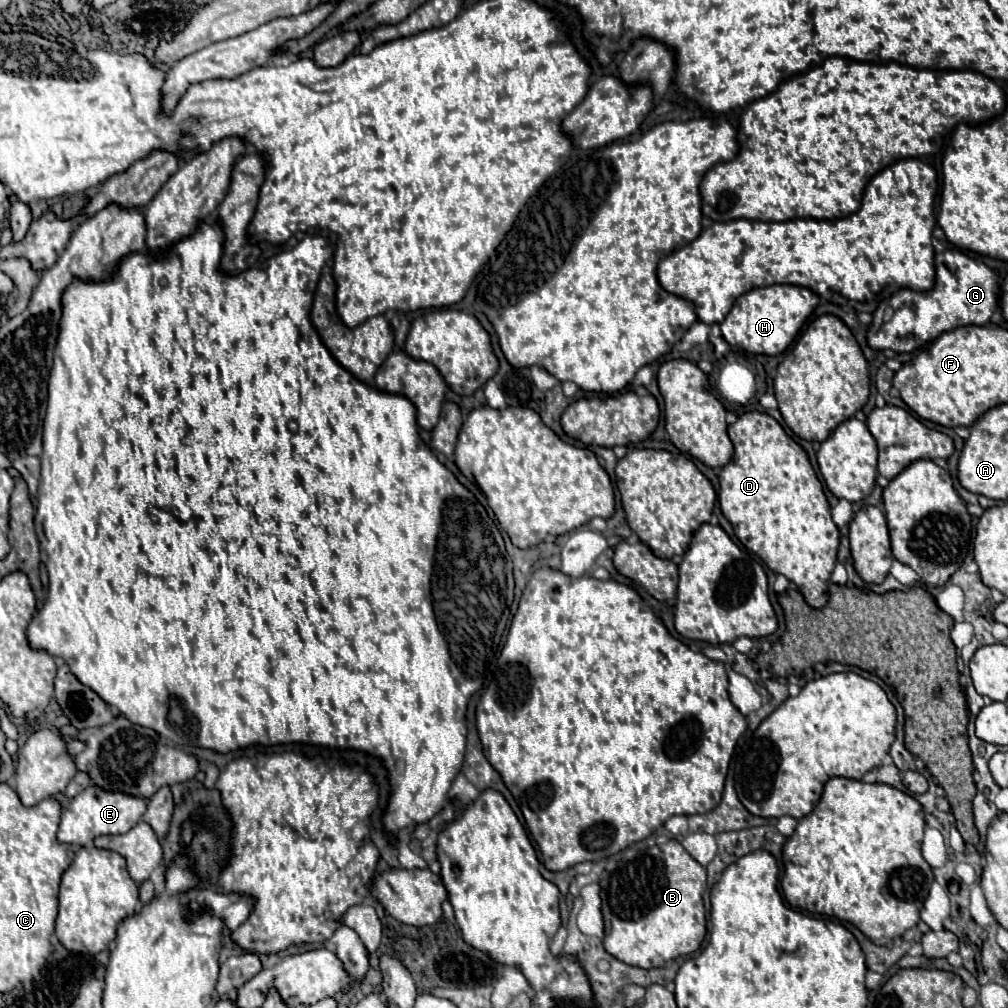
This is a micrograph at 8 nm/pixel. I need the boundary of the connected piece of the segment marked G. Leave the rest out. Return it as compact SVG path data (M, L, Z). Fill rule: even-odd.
M958 249L938 253L934 259L936 283L928 291L900 289L892 297L878 303L872 313L872 325L868 329L868 345L872 349L892 349L896 353L908 353L916 349L916 343L924 345L936 339L944 331L952 331L964 325L984 325L998 309L998 279L992 269L982 261L974 261ZM892 309L892 313L888 313ZM914 335L920 341L900 341Z

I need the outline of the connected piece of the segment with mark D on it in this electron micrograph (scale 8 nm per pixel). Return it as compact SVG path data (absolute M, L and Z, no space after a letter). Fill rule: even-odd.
M750 411L738 417L734 425L728 427L728 437L734 445L734 457L722 467L720 481L720 509L724 517L732 523L734 535L740 543L756 553L774 573L784 575L788 581L796 583L810 607L826 605L826 581L836 565L840 533L830 517L830 505L824 497L822 483L818 481L806 451L784 433L778 421L766 413Z

